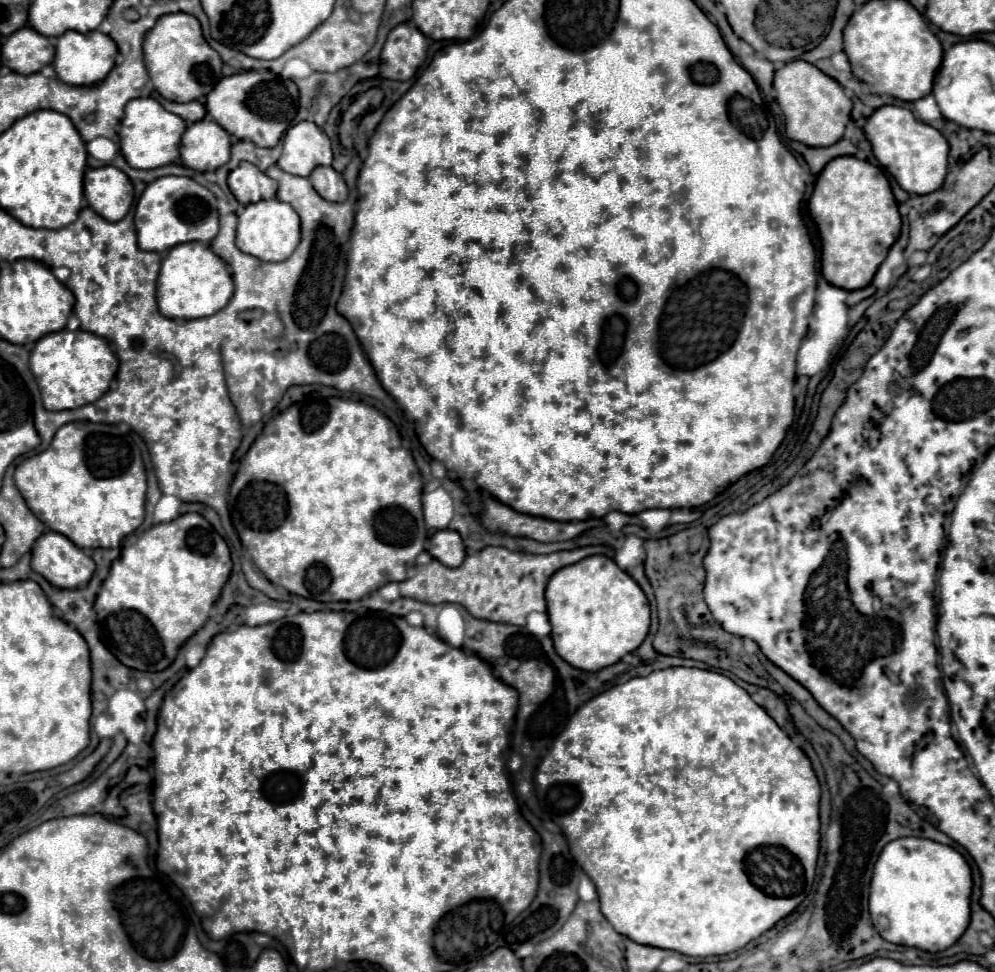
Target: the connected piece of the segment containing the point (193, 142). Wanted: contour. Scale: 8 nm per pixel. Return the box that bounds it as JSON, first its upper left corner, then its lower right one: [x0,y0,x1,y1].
[181,118,229,172]

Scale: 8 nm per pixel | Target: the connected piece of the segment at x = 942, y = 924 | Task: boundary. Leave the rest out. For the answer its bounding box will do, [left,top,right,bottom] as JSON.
[869,838,971,952]

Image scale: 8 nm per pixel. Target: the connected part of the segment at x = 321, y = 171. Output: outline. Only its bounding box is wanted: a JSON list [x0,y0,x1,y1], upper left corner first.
[309,166,347,202]

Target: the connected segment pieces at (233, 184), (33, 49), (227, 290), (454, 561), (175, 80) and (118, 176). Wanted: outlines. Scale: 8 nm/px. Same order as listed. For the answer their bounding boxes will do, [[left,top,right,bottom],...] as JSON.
[[229,162,277,204],[1,26,55,76],[157,242,233,318],[425,530,465,568],[145,14,221,102],[85,166,133,220]]

